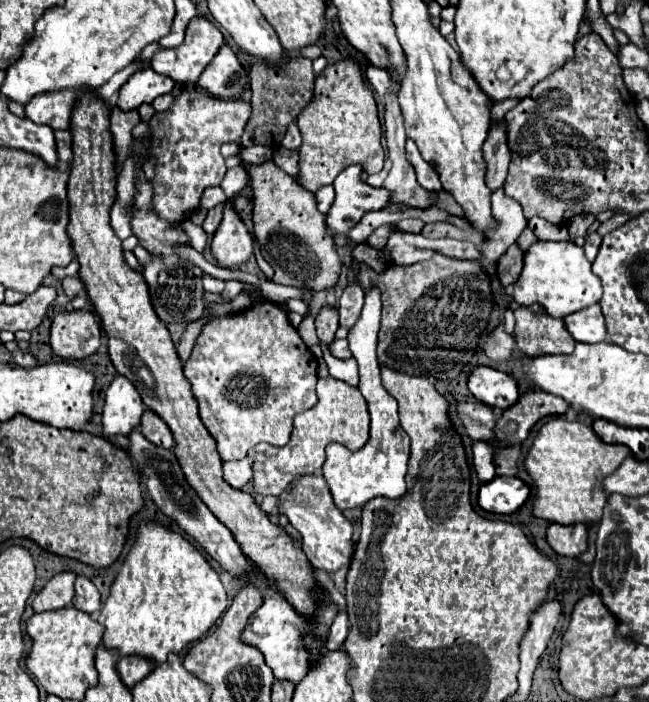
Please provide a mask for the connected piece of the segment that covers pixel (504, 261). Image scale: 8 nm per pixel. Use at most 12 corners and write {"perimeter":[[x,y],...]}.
{"perimeter":[[511,244],[499,258],[503,286],[513,284],[523,268],[523,250]]}

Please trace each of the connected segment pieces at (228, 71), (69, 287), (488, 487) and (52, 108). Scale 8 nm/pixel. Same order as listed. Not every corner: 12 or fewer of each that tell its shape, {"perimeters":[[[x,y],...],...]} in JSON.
{"perimeters":[[[227,44],[199,78],[217,98],[239,98],[247,70]],[[79,276],[63,278],[67,298],[77,296],[83,290]],[[495,476],[479,490],[479,506],[515,514],[531,488],[519,478]],[[75,90],[33,96],[25,116],[55,130],[69,128]]]}

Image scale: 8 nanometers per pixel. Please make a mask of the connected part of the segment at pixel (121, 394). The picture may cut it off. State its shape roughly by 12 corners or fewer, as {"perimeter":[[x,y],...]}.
{"perimeter":[[121,374],[105,392],[103,436],[141,422],[143,400]]}

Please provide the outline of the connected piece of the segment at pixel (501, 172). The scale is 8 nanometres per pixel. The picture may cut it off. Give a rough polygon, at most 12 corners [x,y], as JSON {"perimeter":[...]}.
{"perimeter":[[491,122],[483,144],[487,184],[503,186],[511,162],[507,122]]}

